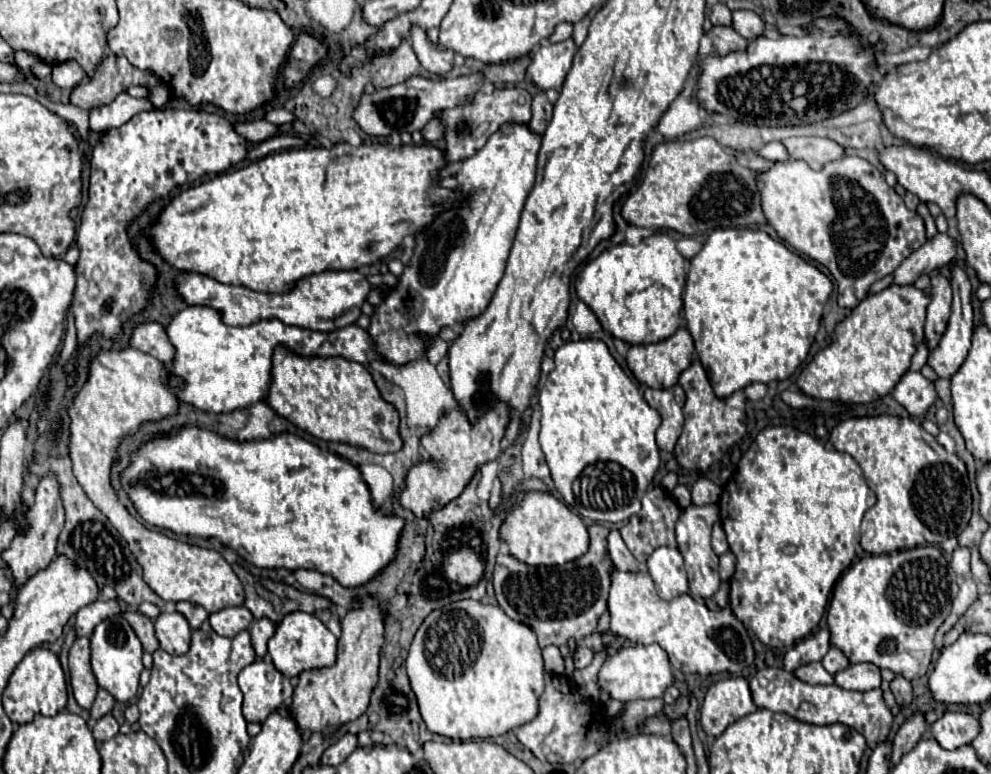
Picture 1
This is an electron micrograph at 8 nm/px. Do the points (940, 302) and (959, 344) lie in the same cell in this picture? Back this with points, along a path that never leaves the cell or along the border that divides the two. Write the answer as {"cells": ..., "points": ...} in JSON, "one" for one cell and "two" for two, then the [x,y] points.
{"cells":"two","points":[[928,354],[931,354],[934,348],[937,348],[941,337],[943,337],[947,330],[947,323],[952,313],[952,287],[950,281]]}

